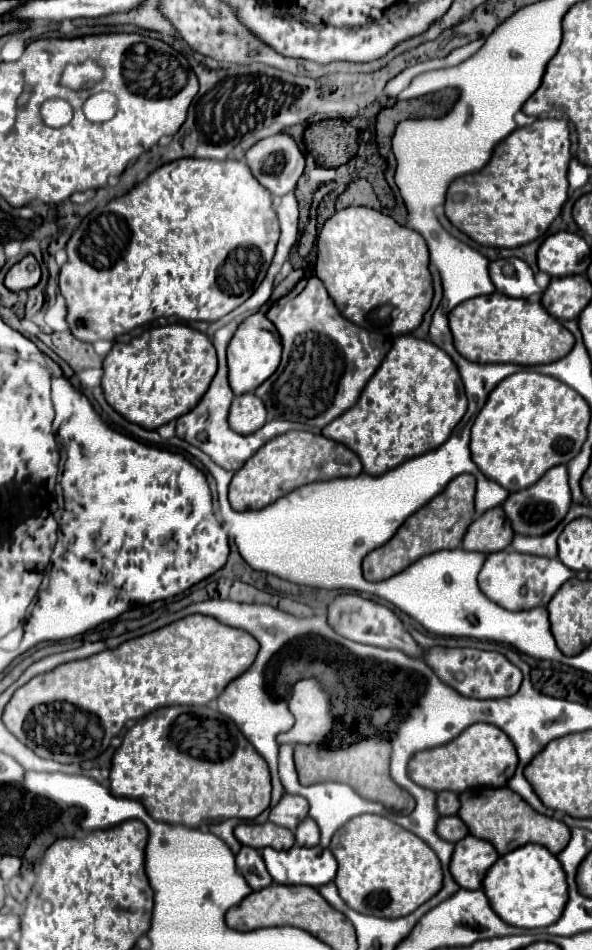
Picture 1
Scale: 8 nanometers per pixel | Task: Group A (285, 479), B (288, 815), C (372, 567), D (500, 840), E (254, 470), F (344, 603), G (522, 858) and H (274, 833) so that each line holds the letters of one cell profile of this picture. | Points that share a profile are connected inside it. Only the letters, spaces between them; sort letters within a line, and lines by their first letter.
A E
B
C
D
F
G
H

